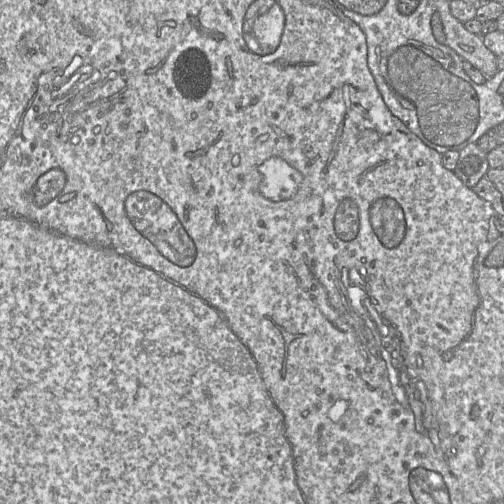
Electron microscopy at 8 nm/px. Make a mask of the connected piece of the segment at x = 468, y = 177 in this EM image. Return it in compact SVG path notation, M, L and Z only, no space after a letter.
M471 143L459 151L458 162L453 172L466 187L472 189L486 175L488 169L487 154L477 143Z

